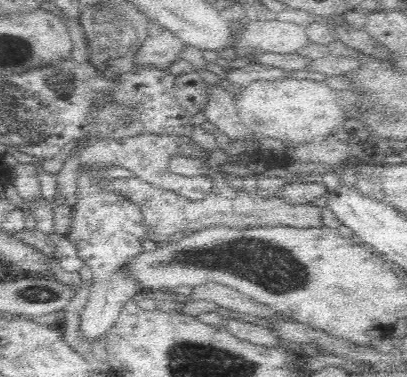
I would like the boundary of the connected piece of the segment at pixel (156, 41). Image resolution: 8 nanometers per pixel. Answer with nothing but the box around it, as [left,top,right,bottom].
[133,20,183,70]

